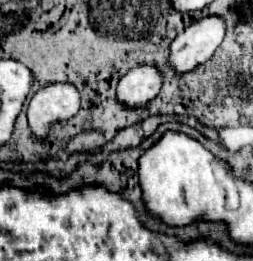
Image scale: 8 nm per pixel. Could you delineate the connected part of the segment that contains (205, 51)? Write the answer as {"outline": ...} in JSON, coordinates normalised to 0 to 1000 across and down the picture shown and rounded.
{"outline":[[[806,61],[767,77],[696,153],[672,169],[672,245],[696,284],[767,268],[783,245],[806,245],[893,138],[893,92],[877,61]]]}

